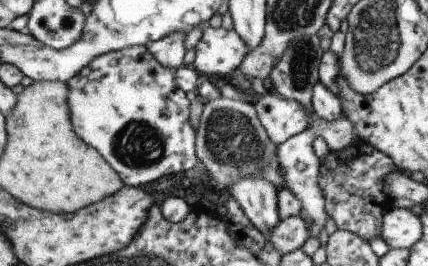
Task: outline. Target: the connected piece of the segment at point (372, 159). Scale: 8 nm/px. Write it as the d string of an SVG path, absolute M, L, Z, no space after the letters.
M354 138L346 148L336 152L330 151L326 154L324 159L320 161L318 168L318 185L323 193L324 211L327 217L333 219L336 228L352 232L367 242L371 237L379 237L382 214L387 208L391 208L391 204L382 190L384 176L391 171L399 171L392 160L359 138Z

